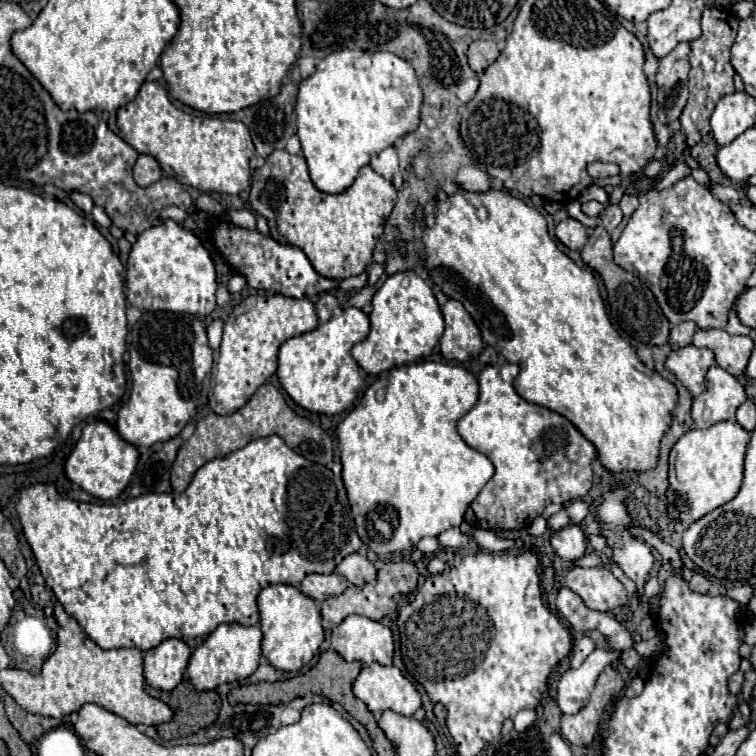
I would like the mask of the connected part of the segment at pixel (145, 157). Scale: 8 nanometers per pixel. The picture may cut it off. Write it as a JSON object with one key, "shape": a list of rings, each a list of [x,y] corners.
{"shape":[[[139,154],[135,166],[133,166],[133,176],[139,186],[151,186],[161,178],[161,166],[157,160],[149,154]]]}

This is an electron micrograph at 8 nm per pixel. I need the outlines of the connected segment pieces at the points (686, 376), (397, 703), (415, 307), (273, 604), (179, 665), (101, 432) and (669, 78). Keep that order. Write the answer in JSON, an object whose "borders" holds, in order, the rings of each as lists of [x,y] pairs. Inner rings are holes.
{"borders":[[[[685,346],[669,354],[665,368],[675,374],[691,396],[699,396],[705,390],[705,374],[711,364],[715,364],[711,350]]],[[[377,662],[361,670],[353,682],[353,694],[363,700],[371,712],[393,710],[401,716],[413,716],[421,706],[421,694],[399,668]]],[[[399,272],[385,280],[373,296],[373,312],[369,314],[369,336],[355,344],[351,354],[367,374],[381,374],[389,368],[403,366],[425,358],[443,334],[443,314],[431,288],[415,272]]],[[[271,584],[261,590],[261,594],[257,596],[257,604],[261,616],[259,628],[263,632],[261,650],[263,656],[269,660],[269,664],[277,670],[287,670],[287,672],[301,670],[305,664],[309,664],[323,642],[321,614],[315,600],[305,596],[295,586]]],[[[177,638],[163,640],[157,648],[147,650],[143,656],[145,680],[159,690],[173,690],[185,674],[191,648]]],[[[95,420],[83,428],[81,438],[77,440],[71,456],[65,462],[65,474],[71,482],[79,484],[87,494],[109,502],[115,500],[125,490],[135,472],[137,460],[139,452],[133,444],[125,442],[111,424]]],[[[681,42],[671,54],[659,60],[657,86],[663,90],[665,100],[659,100],[657,118],[673,128],[679,122],[679,116],[687,102],[687,74],[689,74],[689,44]]]]}

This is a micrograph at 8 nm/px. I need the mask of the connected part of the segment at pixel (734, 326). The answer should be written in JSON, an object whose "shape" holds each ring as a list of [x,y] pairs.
{"shape":[[[735,303],[732,304],[731,310],[729,312],[729,324],[727,324],[727,328],[725,328],[729,334],[749,334],[749,330],[751,328],[747,328],[747,326],[743,326],[739,320],[737,320],[737,316],[735,316]]]}

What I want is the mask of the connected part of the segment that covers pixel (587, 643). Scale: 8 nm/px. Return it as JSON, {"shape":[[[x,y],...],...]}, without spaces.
{"shape":[[[585,636],[583,640],[577,640],[575,644],[573,644],[573,658],[571,658],[571,666],[575,668],[575,666],[579,666],[593,650],[597,648],[597,644],[589,638],[589,636]]]}

